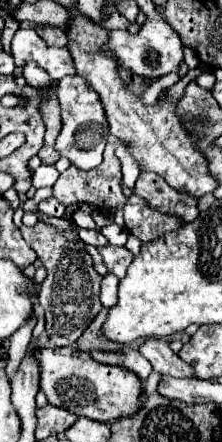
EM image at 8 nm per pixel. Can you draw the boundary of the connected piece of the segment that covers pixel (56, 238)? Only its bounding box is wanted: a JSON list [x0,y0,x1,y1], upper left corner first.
[20,221,102,347]

